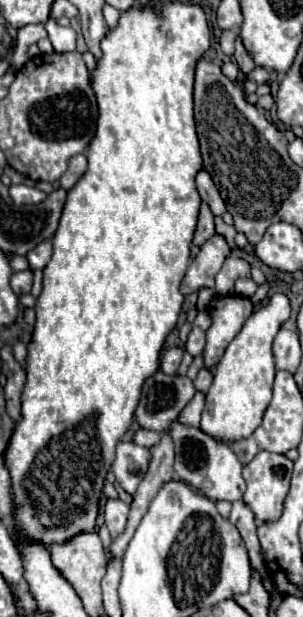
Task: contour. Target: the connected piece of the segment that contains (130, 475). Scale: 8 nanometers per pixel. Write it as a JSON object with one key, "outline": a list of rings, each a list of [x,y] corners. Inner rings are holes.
{"outline":[[[119,442],[117,444],[117,452],[115,452],[115,460],[113,460],[113,474],[119,482],[119,486],[129,492],[135,494],[137,484],[141,482],[147,466],[149,466],[149,450],[143,446],[137,446],[135,442]]]}

